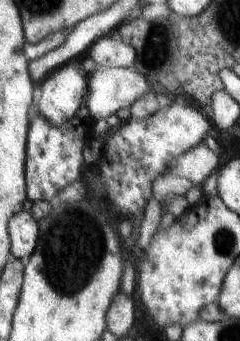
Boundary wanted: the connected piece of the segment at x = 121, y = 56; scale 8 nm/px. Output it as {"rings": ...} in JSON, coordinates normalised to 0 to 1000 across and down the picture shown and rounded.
{"rings":[[[488,85],[413,109],[375,135],[375,170],[413,196],[504,196],[546,202],[563,188],[558,141],[521,129]]]}

